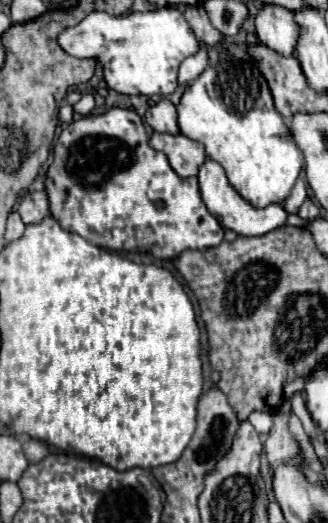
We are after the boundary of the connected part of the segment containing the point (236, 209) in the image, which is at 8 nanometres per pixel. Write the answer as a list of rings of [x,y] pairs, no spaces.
[[[208,159],[208,161],[200,167],[198,179],[200,179],[200,193],[202,193],[204,205],[206,205],[208,211],[220,221],[220,225],[222,225],[224,229],[232,229],[232,231],[236,231],[238,235],[266,235],[266,233],[270,233],[270,231],[286,225],[288,213],[286,213],[286,209],[284,209],[280,203],[272,203],[272,205],[262,207],[262,209],[250,205],[250,203],[228,183],[228,177],[226,177],[224,167],[222,167],[220,163]]]

